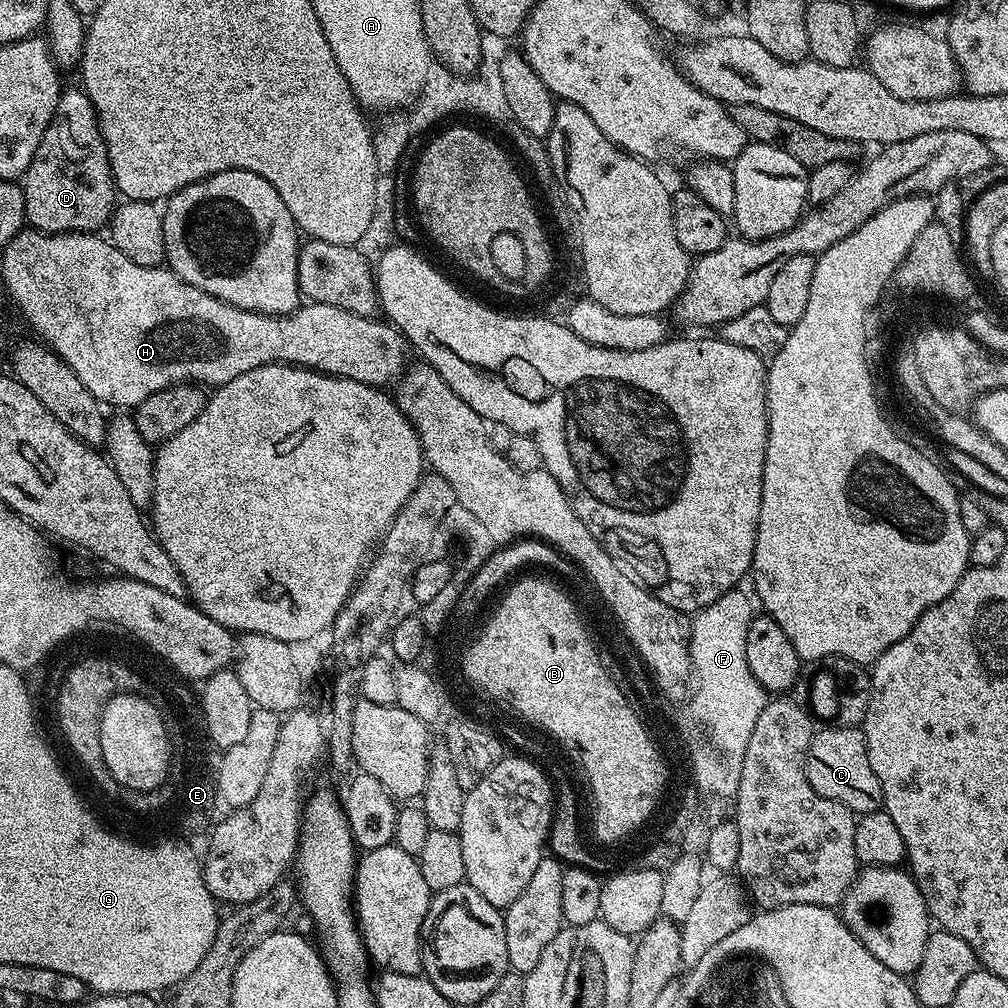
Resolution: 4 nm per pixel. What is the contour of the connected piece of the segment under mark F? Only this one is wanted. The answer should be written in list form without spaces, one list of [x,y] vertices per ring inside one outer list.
[[[733,590],[722,594],[710,606],[691,617],[692,633],[690,634],[690,658],[692,665],[700,670],[700,688],[698,698],[695,699],[695,713],[705,723],[704,731],[707,739],[716,748],[718,758],[702,764],[701,774],[704,784],[716,789],[716,792],[728,792],[732,796],[732,788],[738,786],[742,760],[746,754],[746,745],[750,742],[750,733],[754,730],[754,722],[758,722],[758,714],[762,714],[768,705],[770,696],[764,691],[760,679],[750,670],[746,663],[746,630],[750,630],[750,622],[754,615],[754,600],[741,590]]]

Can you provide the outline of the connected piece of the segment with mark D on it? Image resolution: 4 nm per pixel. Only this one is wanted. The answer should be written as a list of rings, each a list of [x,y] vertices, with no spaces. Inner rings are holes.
[[[65,87],[61,91],[52,121],[46,126],[46,134],[30,166],[24,171],[22,187],[25,196],[24,218],[35,231],[96,234],[101,231],[103,224],[105,227],[111,221],[114,205],[118,200],[116,181],[112,179],[112,167],[108,161],[106,142],[100,133],[96,111],[90,98],[79,87]]]

